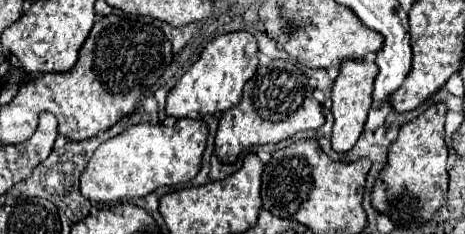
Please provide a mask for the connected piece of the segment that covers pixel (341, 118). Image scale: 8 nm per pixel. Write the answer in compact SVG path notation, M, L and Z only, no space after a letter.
M346 59L340 67L340 75L332 87L332 113L334 113L334 129L332 129L332 149L336 153L350 151L368 119L368 109L372 105L372 85L376 79L378 67L372 61L352 61Z

